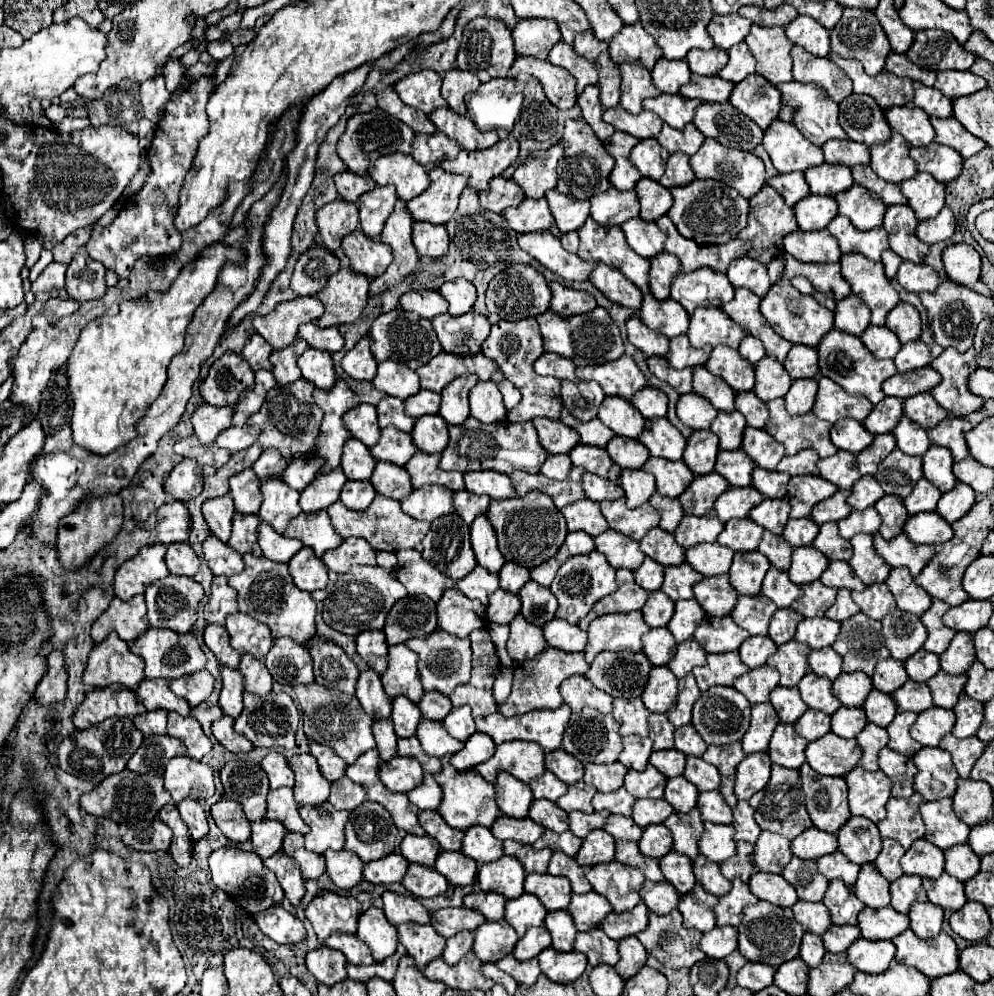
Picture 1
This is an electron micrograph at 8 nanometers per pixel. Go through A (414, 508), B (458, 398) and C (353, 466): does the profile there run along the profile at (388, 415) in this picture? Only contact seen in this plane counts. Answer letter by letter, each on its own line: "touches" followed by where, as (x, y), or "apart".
A: apart
B: apart
C: apart

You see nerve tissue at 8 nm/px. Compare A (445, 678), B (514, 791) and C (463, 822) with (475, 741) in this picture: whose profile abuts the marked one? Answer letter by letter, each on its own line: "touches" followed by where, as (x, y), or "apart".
A: apart
B: apart
C: touches (457, 769)

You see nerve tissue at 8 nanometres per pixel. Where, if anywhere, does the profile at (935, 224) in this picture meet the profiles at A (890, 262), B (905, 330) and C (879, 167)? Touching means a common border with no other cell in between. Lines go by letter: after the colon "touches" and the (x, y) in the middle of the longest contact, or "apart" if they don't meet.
A: apart
B: apart
C: apart

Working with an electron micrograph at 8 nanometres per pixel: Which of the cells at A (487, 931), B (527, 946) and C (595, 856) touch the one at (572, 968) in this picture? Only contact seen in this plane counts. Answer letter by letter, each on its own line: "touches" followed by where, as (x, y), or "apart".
A: apart
B: touches (543, 949)
C: apart

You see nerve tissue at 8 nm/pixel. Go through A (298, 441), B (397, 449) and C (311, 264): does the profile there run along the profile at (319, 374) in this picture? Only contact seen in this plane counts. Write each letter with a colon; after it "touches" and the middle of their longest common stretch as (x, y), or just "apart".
A: touches (309, 381)
B: apart
C: apart

